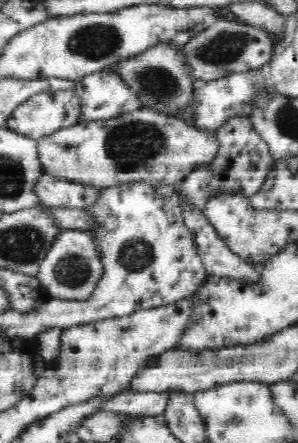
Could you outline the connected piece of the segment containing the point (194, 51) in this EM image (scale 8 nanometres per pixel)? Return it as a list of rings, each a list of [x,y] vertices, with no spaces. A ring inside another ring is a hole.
[[[218,19],[193,34],[186,45],[180,46],[184,67],[190,71],[190,81],[195,85],[213,82],[233,73],[249,72],[265,66],[272,56],[274,40],[266,30],[257,26],[239,24],[237,21]]]

